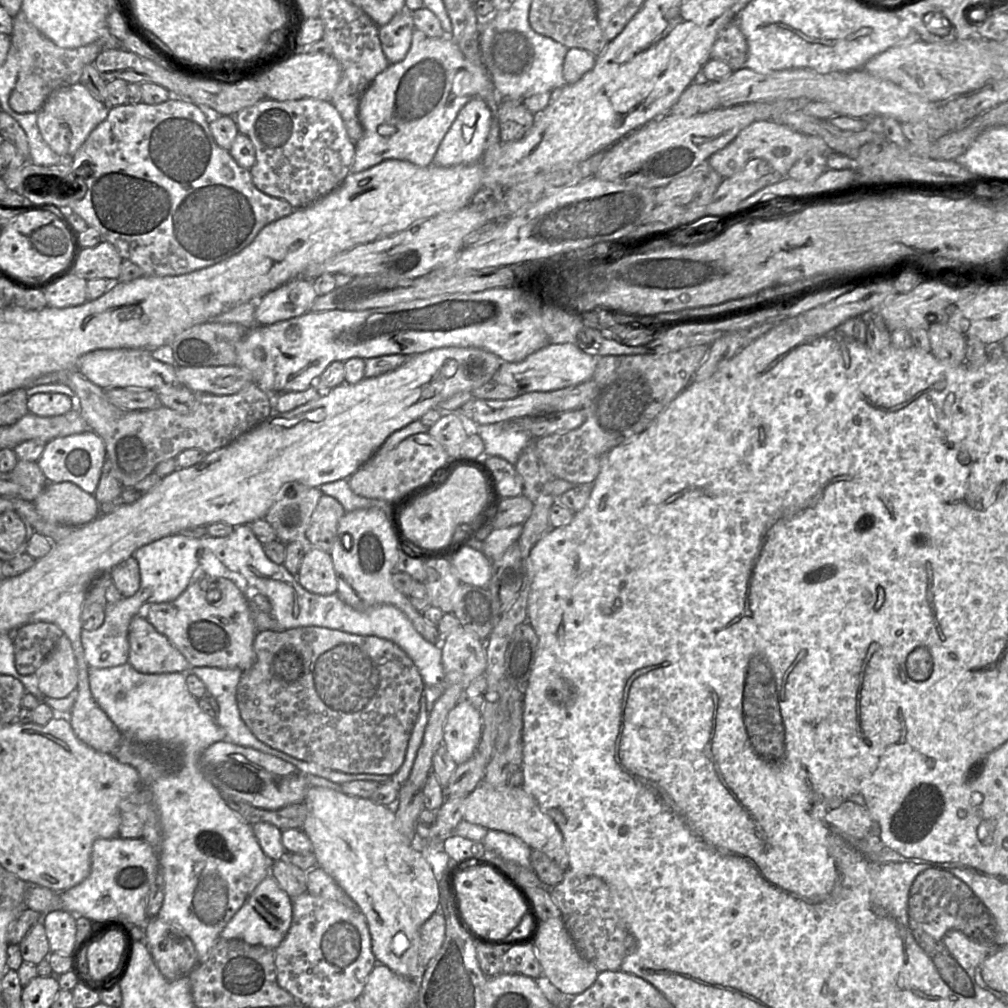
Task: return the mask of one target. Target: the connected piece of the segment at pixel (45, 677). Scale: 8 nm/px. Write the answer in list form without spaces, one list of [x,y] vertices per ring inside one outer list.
[[[63,634],[54,650],[36,670],[38,688],[45,697],[61,699],[77,690],[78,673],[69,638]]]

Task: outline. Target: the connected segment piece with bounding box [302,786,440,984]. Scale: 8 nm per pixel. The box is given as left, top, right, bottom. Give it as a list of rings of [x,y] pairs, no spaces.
[[[310,786],[306,791],[303,803],[307,808],[307,817],[304,821],[302,831],[307,834],[312,843],[311,851],[316,857],[317,866],[321,867],[335,880],[364,915],[371,937],[371,950],[376,959],[376,963],[385,965],[397,975],[414,980],[417,984],[417,981],[419,981],[425,969],[420,967],[418,961],[420,928],[426,920],[438,910],[440,903],[438,883],[430,864],[420,851],[411,846],[411,841],[396,829],[395,812],[392,806],[380,805],[373,802],[370,798],[347,795],[339,790],[333,790],[323,786]]]

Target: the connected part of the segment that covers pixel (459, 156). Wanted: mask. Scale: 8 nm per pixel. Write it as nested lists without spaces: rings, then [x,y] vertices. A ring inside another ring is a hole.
[[[479,97],[469,100],[459,111],[434,156],[433,164],[441,167],[478,162],[492,123],[492,112]]]

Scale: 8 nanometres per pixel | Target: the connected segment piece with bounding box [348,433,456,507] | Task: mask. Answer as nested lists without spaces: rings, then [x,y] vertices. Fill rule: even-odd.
[[[428,433],[411,435],[387,454],[376,453],[348,478],[352,491],[362,497],[389,501],[396,507],[418,489],[432,483],[438,472],[450,466],[455,456],[449,456],[443,446]]]

